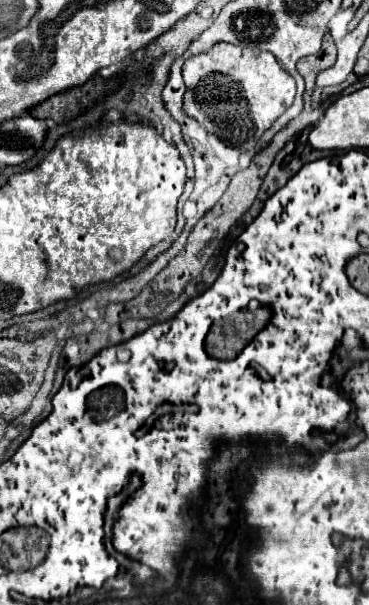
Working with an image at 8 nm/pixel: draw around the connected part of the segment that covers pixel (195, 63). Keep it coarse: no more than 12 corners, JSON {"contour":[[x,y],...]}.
{"contour":[[216,42],[182,66],[184,112],[254,148],[294,102],[272,52]]}

